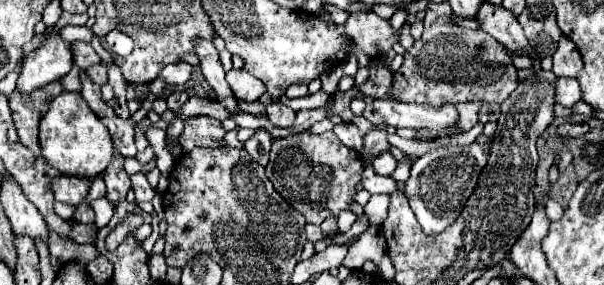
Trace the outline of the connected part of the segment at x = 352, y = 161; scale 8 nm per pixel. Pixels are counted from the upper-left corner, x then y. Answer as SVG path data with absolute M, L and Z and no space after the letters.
M309 130L273 140L271 158L265 166L265 174L273 188L311 224L321 224L329 214L337 216L339 210L347 210L347 206L353 202L361 172L363 160L359 152L343 146L333 132L311 134Z

